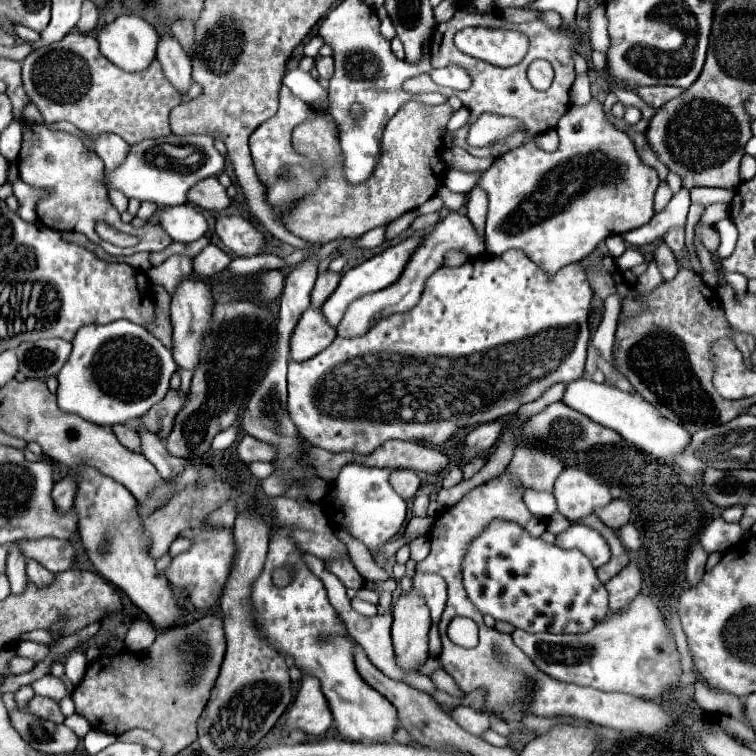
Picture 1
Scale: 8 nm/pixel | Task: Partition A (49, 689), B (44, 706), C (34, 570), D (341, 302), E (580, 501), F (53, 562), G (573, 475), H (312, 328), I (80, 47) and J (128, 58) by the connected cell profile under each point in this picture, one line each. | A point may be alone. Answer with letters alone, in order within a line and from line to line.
A
B
C
D
E G
F
H
I
J

